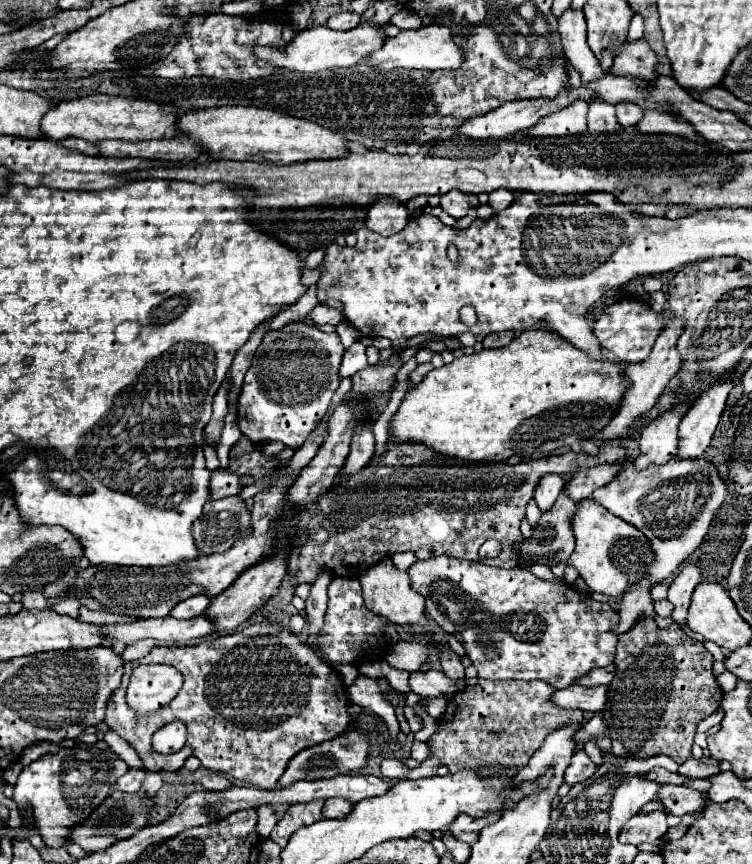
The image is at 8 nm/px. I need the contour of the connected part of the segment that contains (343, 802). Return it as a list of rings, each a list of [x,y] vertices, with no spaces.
[[[331,797],[331,799],[325,799],[325,805],[323,805],[323,817],[329,817],[329,819],[341,819],[345,817],[349,811],[351,811],[353,803],[347,801],[347,799],[339,799],[339,797]]]

